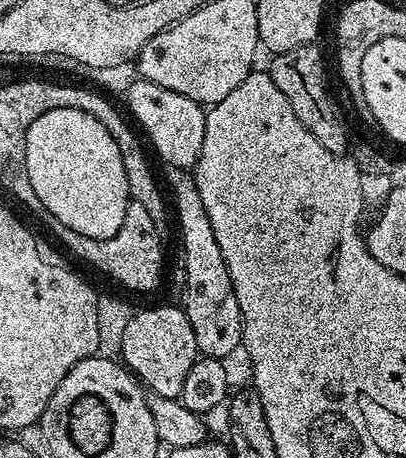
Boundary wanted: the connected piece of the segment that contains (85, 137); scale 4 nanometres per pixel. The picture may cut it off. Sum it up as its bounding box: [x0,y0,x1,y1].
[25,109,132,239]

